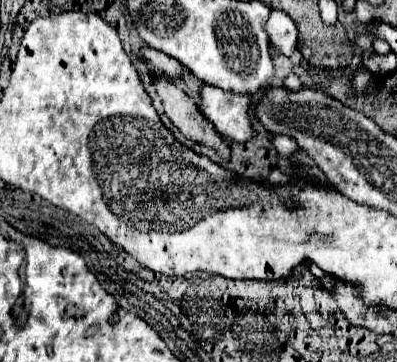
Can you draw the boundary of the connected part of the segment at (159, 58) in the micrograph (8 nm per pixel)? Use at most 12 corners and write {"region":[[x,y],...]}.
{"region":[[143,47],[143,61],[151,71],[181,79],[183,65],[151,47]]}

